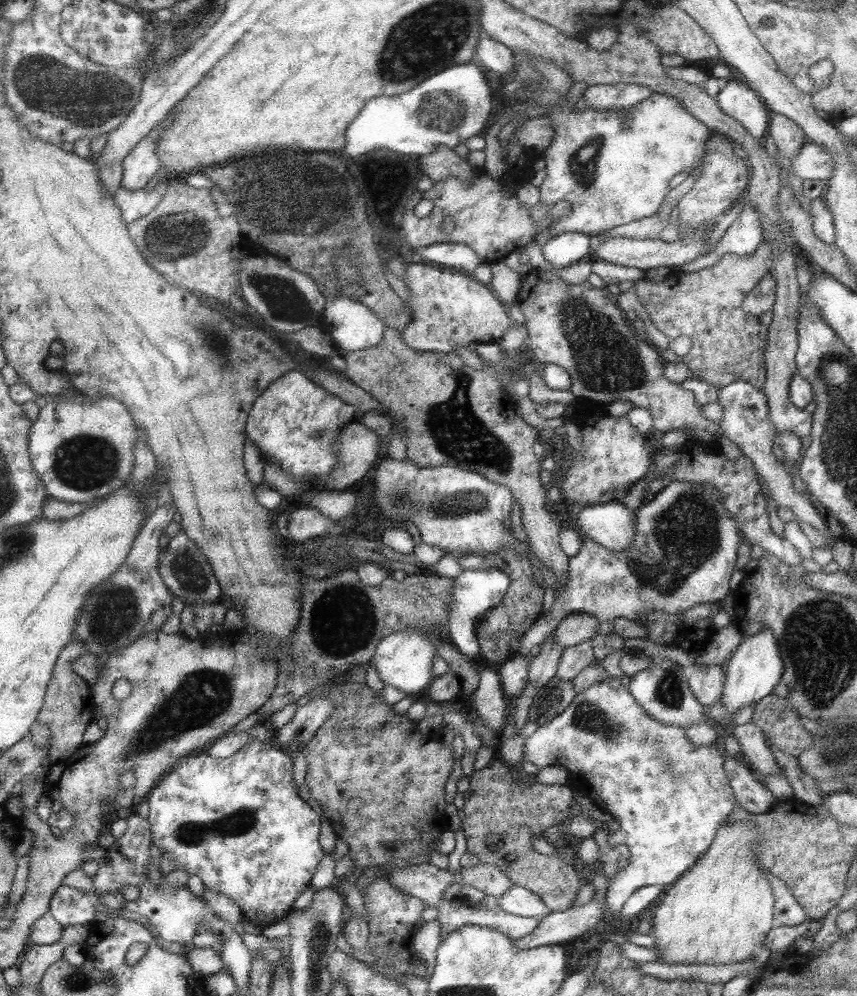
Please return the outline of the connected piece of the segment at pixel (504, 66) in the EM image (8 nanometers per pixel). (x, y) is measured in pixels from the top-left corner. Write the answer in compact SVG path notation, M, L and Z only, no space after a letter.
M480 36L475 52L477 65L495 72L497 76L505 77L507 73L519 70L514 60L514 54L502 44L491 40L487 36Z

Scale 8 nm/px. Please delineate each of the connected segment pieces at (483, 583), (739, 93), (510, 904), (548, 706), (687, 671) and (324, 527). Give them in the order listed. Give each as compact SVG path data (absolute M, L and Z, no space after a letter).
M490 569L489 571L461 570L451 582L451 597L447 611L447 631L451 644L469 660L477 661L478 642L474 634L475 617L484 615L487 610L494 608L502 600L507 591L508 578L503 572Z
M728 79L716 96L717 107L723 114L736 120L756 142L763 139L763 132L770 119L769 111L755 92L745 87L745 84Z
M514 884L503 893L503 896L497 898L496 903L503 912L525 918L542 919L550 913L550 910L536 894Z
M555 676L552 677L536 693L527 713L527 720L536 722L538 726L547 724L552 717L569 706L575 694L571 681L559 681Z
M693 664L682 668L688 690L702 706L721 702L723 692L723 667L717 665L697 666Z
M311 507L298 508L291 512L287 521L287 534L294 544L306 543L314 536L335 531L335 524Z

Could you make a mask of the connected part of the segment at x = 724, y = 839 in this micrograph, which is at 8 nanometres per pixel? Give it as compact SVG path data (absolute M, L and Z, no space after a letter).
M724 820L717 827L713 841L705 849L698 859L687 869L674 883L671 888L664 891L663 898L657 906L652 908L654 912L651 922L653 922L651 928L651 934L653 935L653 946L650 948L656 948L657 954L659 954L658 961L660 963L670 964L670 963L684 963L684 964L739 964L744 960L749 962L754 962L756 966L760 964L765 964L769 958L770 952L765 948L764 940L767 931L772 927L772 906L773 906L773 895L771 895L771 887L765 877L759 873L760 865L756 861L756 856L752 851L752 846L759 840L759 833L757 833L757 828L754 828L750 822L732 822L731 820Z

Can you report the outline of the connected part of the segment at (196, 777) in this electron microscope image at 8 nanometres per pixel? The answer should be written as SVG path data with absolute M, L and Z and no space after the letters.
M248 740L239 750L230 752L227 758L211 758L205 750L191 753L165 773L159 782L145 796L148 806L147 823L150 829L150 842L159 852L166 852L173 860L174 868L182 868L188 876L197 876L203 883L204 890L227 897L237 903L244 919L259 928L281 921L291 909L293 901L307 886L313 869L324 855L318 843L320 821L317 814L297 795L292 781L293 755L274 745L273 742Z

